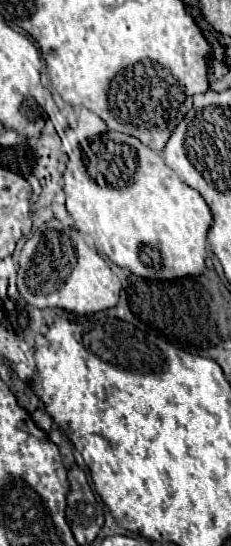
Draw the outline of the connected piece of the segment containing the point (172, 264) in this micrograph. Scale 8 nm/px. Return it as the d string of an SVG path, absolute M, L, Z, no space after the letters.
M101 132L101 134L95 134L95 136L89 136L85 140L77 140L73 146L71 146L71 152L69 152L69 162L67 162L67 170L63 174L63 180L65 180L65 196L67 196L67 212L71 214L73 222L75 222L75 228L81 232L81 234L87 234L93 238L97 250L101 254L107 254L107 258L111 262L115 262L117 266L123 266L123 268L129 268L133 274L137 276L149 276L151 280L171 280L171 278L181 278L181 276L191 276L191 274L201 274L203 268L205 268L205 258L207 258L207 230L211 226L211 210L207 206L207 202L203 200L203 196L187 186L163 160L161 154L149 150L147 146L143 146L137 138L129 136L129 134L121 134L121 132Z

